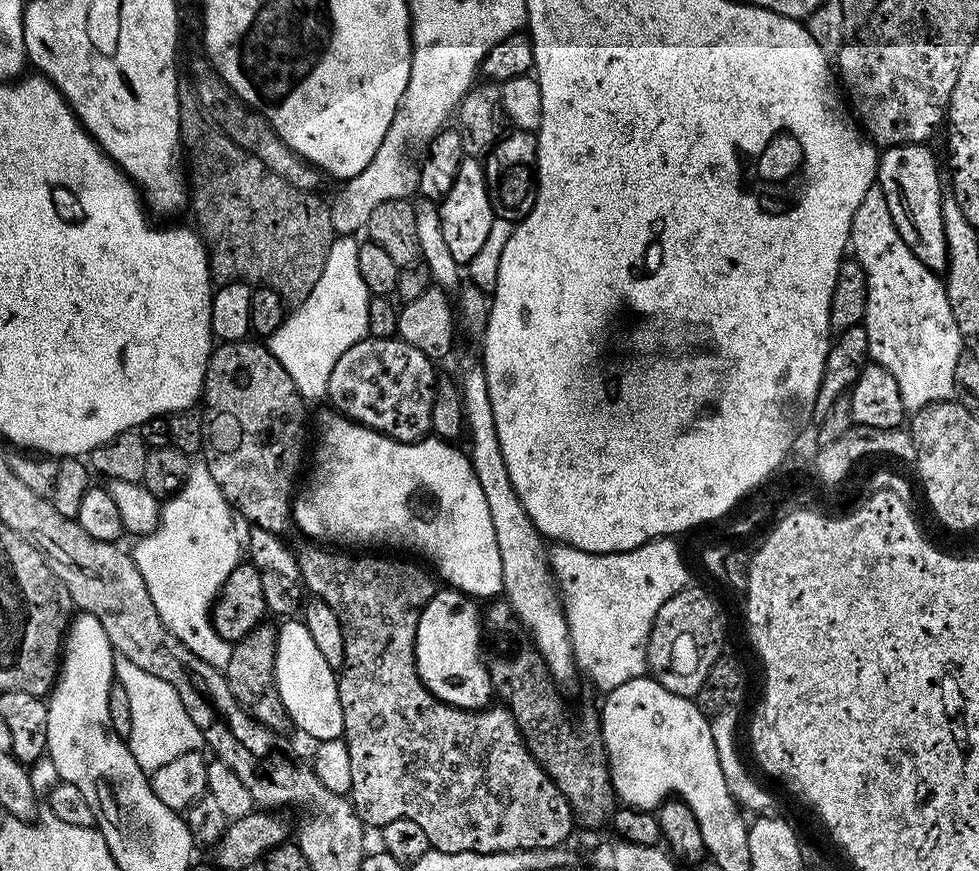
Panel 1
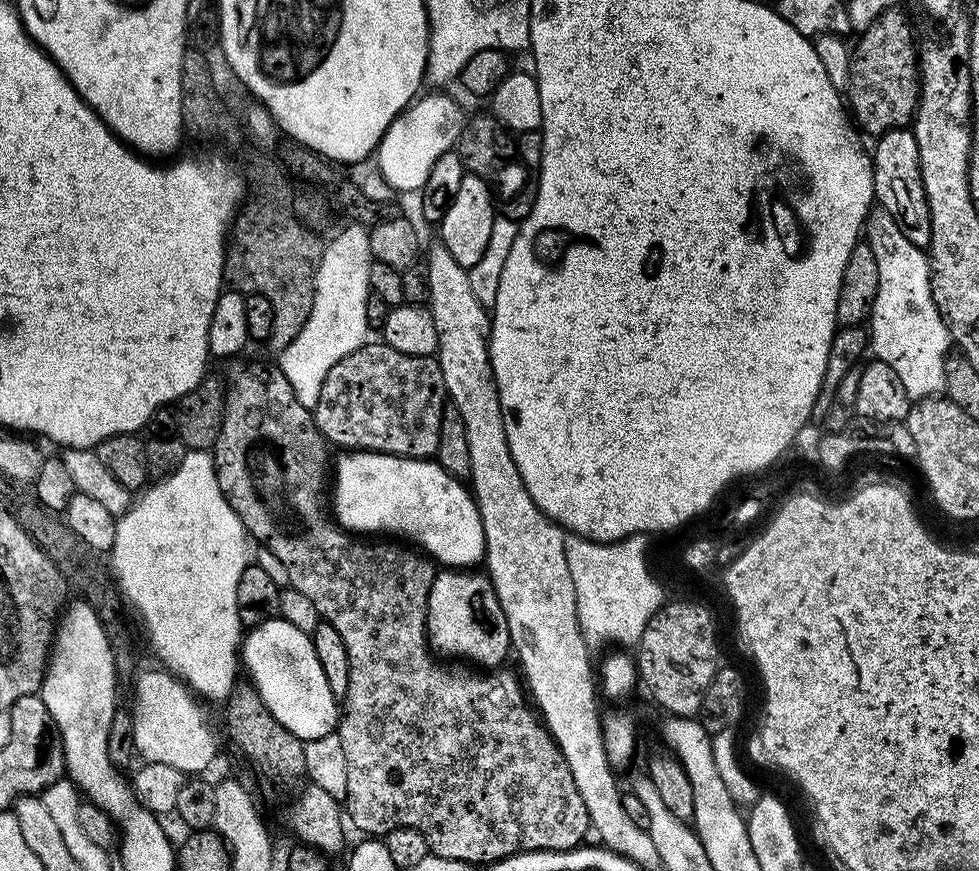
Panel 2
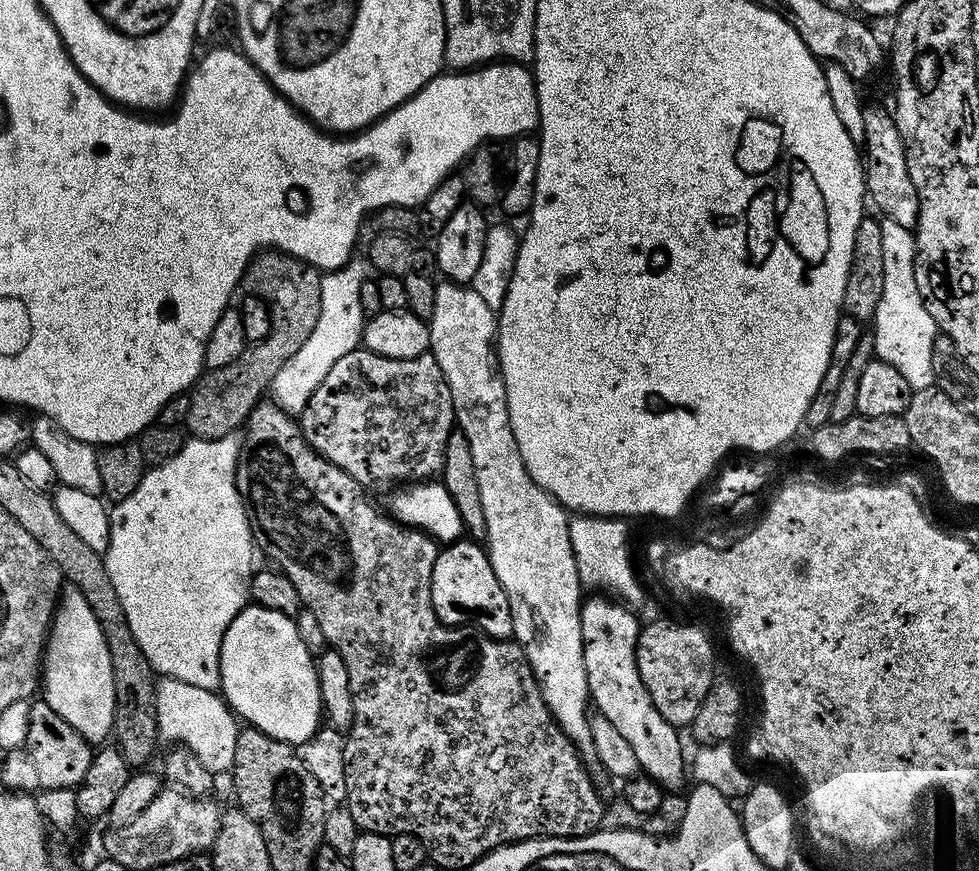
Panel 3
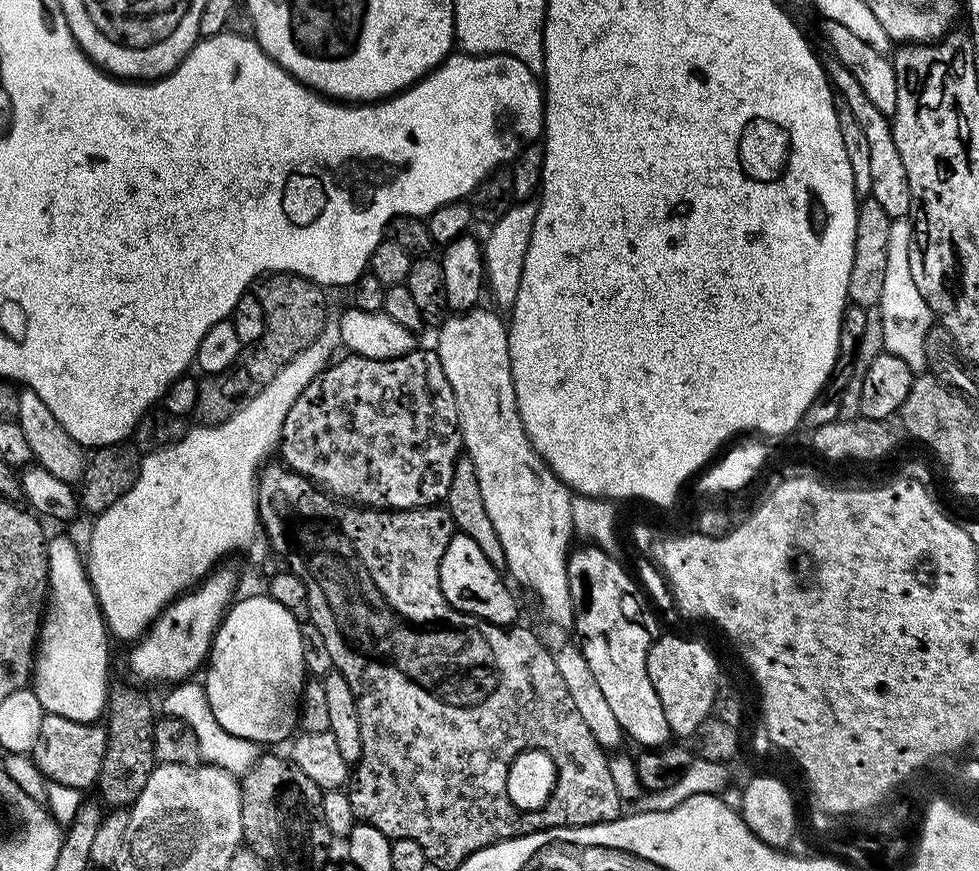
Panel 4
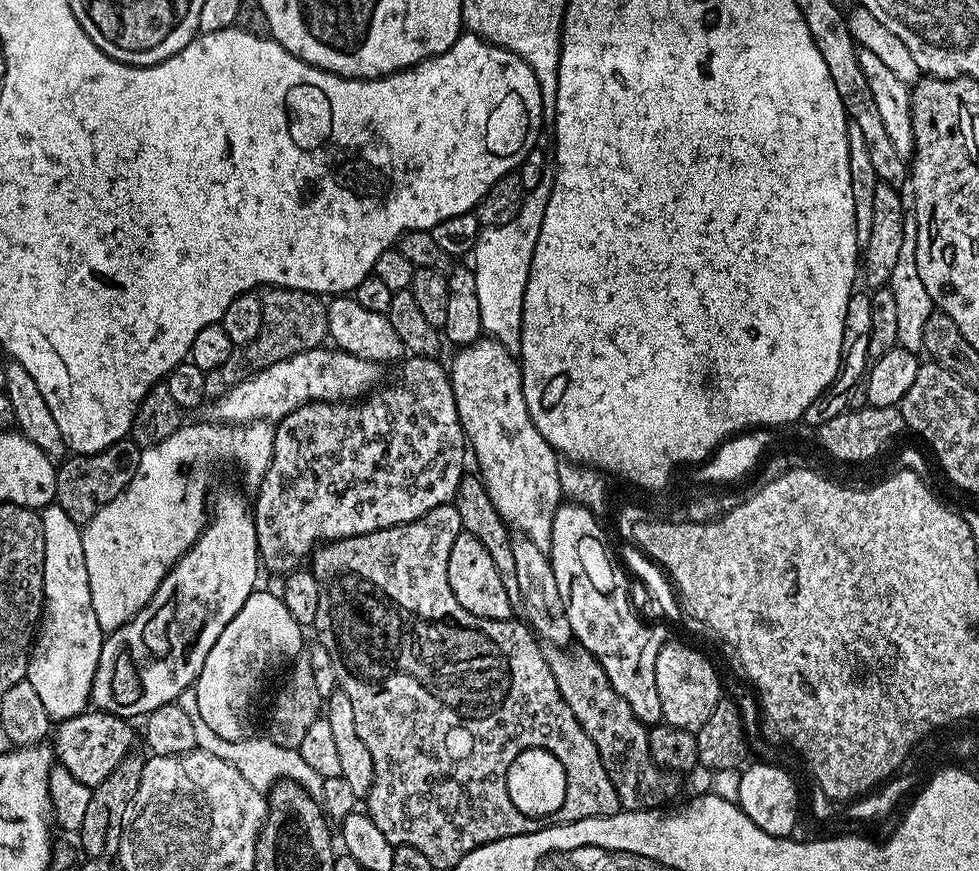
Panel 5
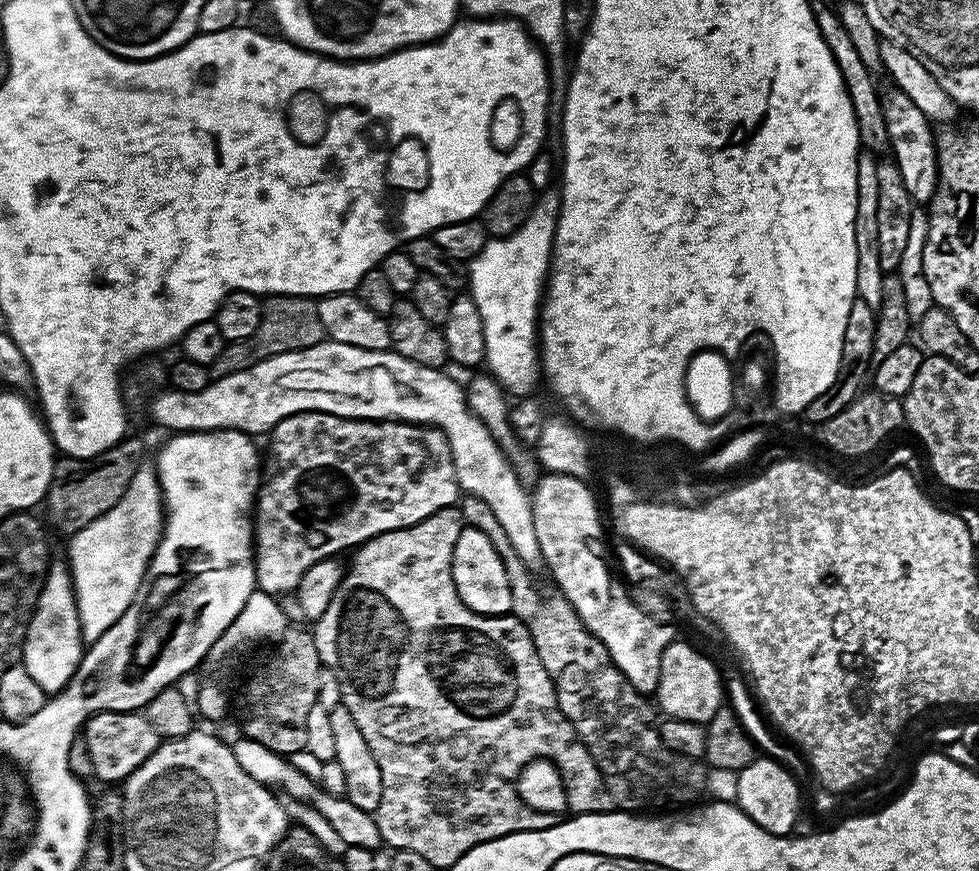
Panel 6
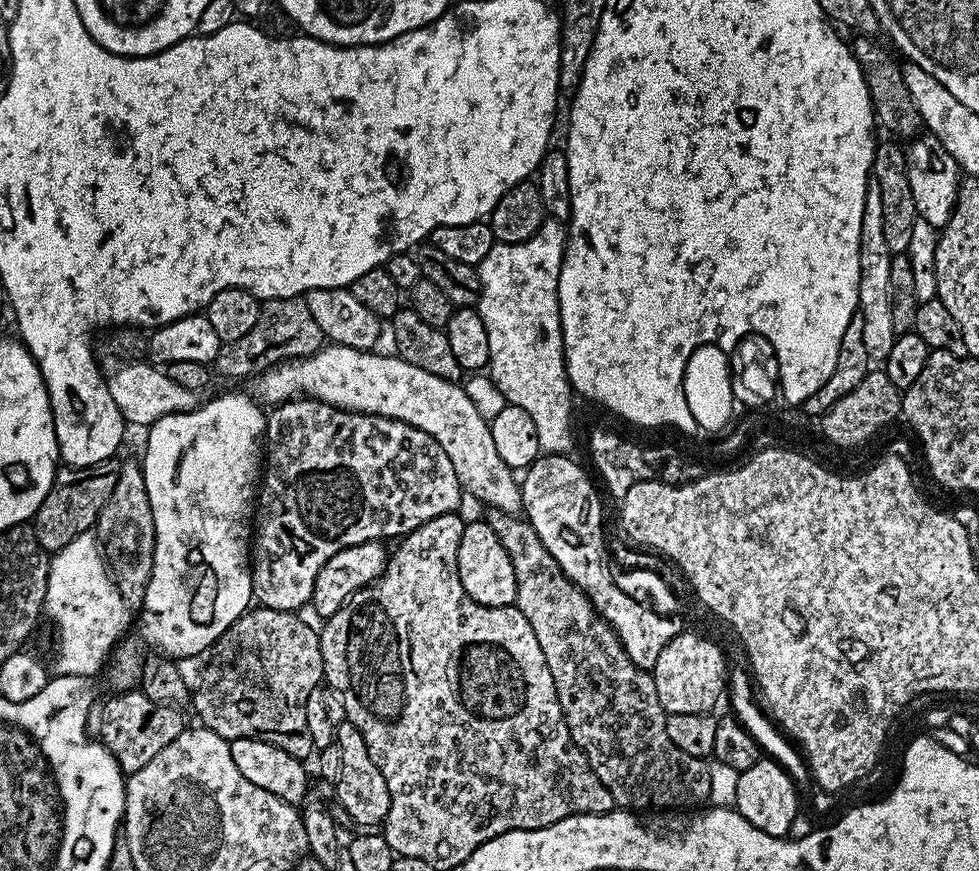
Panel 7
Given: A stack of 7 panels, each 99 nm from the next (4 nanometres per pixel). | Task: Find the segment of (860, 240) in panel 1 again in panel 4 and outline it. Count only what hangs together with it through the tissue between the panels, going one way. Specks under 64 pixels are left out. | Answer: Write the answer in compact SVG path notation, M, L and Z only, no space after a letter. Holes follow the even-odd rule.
M908 218L893 219L890 226L890 247L886 258L886 278L882 285L879 302L882 314L882 334L885 335L883 351L894 354L910 366L913 374L920 374L928 367L924 339L932 328L934 317L926 298L918 294L914 274L910 274L910 250L914 239L914 224Z

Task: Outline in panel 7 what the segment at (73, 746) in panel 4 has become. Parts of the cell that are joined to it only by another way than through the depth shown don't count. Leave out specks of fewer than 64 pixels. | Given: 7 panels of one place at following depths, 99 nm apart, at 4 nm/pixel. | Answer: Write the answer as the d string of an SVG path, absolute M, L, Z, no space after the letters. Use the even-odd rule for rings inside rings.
M139 691L112 694L102 703L102 730L99 743L107 748L108 753L118 762L121 772L131 774L142 770L158 750L166 750L178 734L186 727L184 716L179 707L170 704L156 704L148 700Z

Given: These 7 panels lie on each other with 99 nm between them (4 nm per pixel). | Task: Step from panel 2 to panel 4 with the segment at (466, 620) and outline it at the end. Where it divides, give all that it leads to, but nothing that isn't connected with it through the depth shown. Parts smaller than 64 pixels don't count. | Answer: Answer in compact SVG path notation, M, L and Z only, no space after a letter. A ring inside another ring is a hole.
M456 532L446 546L446 554L442 554L440 563L440 585L442 594L454 610L477 616L491 624L512 626L516 620L516 600L510 589L504 585L505 577L501 569L486 559L486 554L466 534Z

